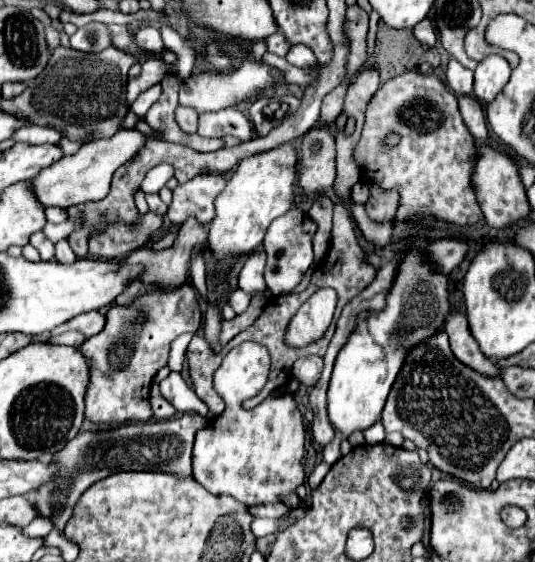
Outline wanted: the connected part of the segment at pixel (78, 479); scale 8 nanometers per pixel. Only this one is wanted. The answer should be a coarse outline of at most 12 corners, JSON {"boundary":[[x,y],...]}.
{"boundary":[[206,419],[78,433],[38,491],[62,531],[78,497],[120,471],[192,475]]}

